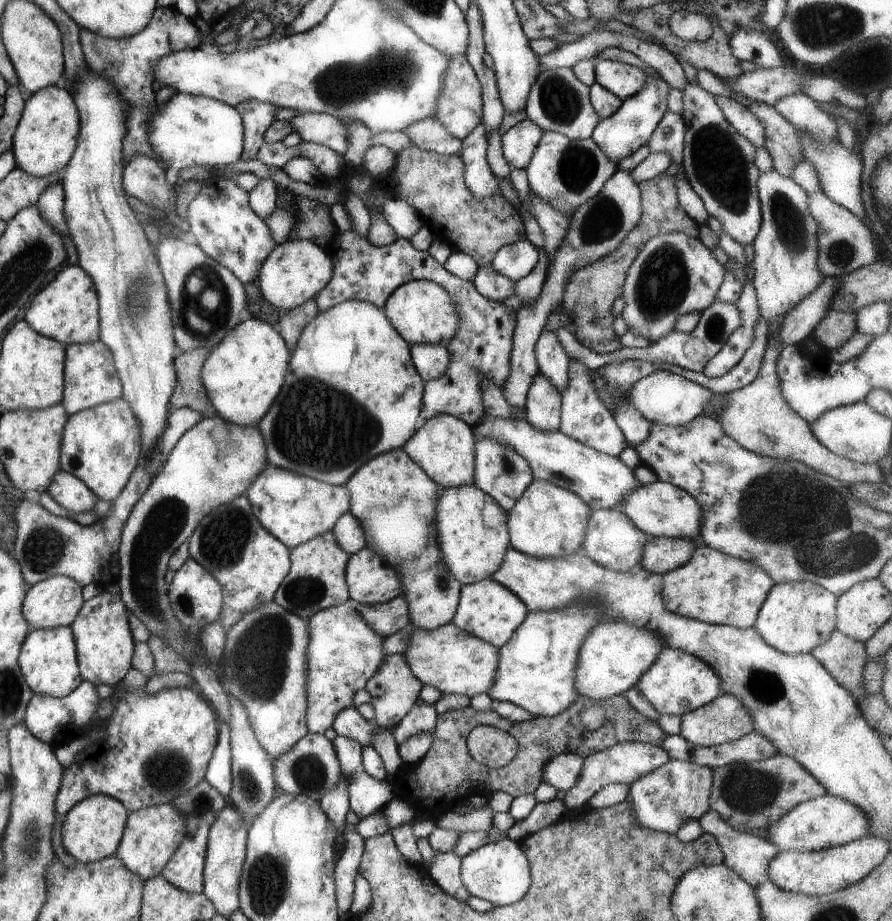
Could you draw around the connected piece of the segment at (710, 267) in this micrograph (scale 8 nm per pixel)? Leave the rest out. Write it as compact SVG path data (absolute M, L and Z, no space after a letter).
M684 232L654 236L640 250L622 284L621 297L626 306L621 318L626 330L638 332L650 343L662 339L675 330L675 321L680 316L701 312L716 301L726 270L699 238L690 238Z

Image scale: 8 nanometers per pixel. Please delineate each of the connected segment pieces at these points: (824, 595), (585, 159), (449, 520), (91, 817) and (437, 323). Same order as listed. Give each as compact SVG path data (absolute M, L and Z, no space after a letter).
M810 581L775 583L758 612L754 626L766 642L784 654L806 654L824 644L836 626L837 596Z
M544 131L525 171L532 192L572 218L576 208L596 196L617 169L617 164L605 156L591 137L576 140L557 132Z
M476 485L445 488L436 504L436 540L448 572L461 585L490 579L510 549L507 512Z
M103 794L78 801L62 819L62 842L66 852L86 864L112 856L120 846L129 813L120 800Z
M424 278L404 282L396 288L385 302L383 311L394 330L408 344L438 344L447 348L458 330L458 314L450 294L439 284Z

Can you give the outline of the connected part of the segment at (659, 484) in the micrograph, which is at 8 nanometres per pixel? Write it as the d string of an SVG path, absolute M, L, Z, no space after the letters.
M657 480L653 483L642 484L634 492L630 492L620 506L614 510L626 514L628 518L647 535L653 537L690 538L700 542L700 530L704 522L704 514L694 495L673 484Z

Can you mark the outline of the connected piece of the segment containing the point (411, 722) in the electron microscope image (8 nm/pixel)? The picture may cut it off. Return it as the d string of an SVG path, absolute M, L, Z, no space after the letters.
M418 697L410 712L393 729L394 740L396 740L398 746L402 746L402 742L406 742L410 736L414 736L418 732L434 730L436 722L437 713L435 706L424 702Z

